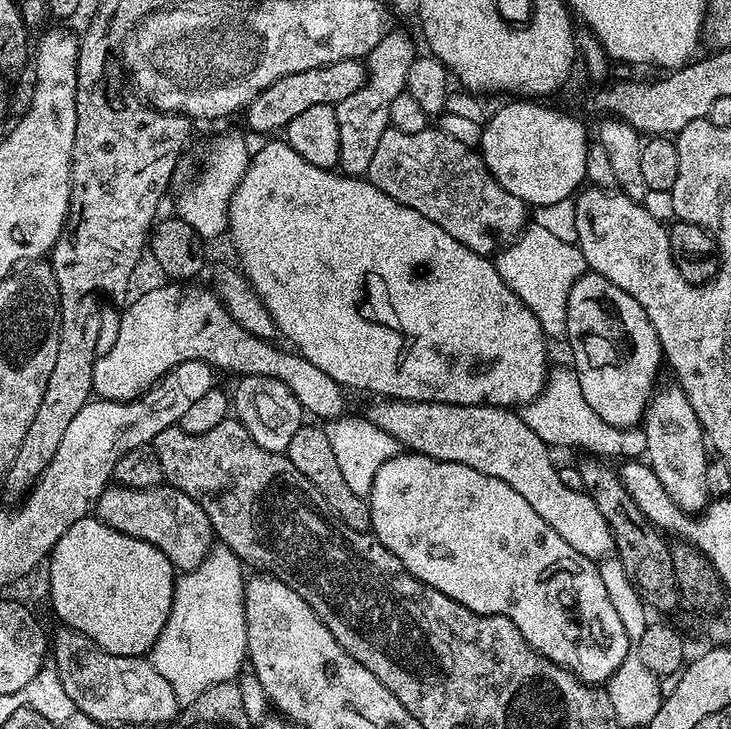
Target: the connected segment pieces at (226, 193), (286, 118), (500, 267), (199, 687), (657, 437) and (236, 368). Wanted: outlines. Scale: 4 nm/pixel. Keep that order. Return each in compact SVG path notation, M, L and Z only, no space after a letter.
M243 135L218 137L200 180L194 181L177 198L175 215L179 216L182 222L190 222L190 226L194 226L194 230L200 235L201 241L209 242L208 240L214 239L215 236L223 237L227 233L228 203L246 174L249 159Z
M343 60L334 62L330 66L318 66L305 72L295 72L286 78L280 78L266 90L258 94L248 103L246 115L248 115L247 127L253 132L276 134L279 130L287 129L288 123L298 114L306 111L306 106L326 106L341 104L350 94L360 89L366 79L366 68L360 60Z
M534 222L529 223L524 231L495 257L494 263L506 286L510 286L531 311L533 308L548 308L548 280L568 280L568 285L572 288L574 282L578 282L578 278L586 271L584 255L576 244L562 242Z
M213 547L208 558L176 581L170 618L154 642L150 659L152 668L170 682L177 701L187 706L215 684L237 679L248 655L244 586L246 568L232 551Z
M663 388L653 395L642 421L642 431L646 434L646 460L652 465L654 474L658 474L658 482L666 486L666 494L670 494L672 501L683 512L700 514L710 503L710 452L706 447L704 427L698 422L698 414L694 414L694 406L690 406L690 398L683 388Z
M164 282L161 288L144 292L124 312L116 337L108 352L101 351L94 362L92 391L101 400L135 400L143 396L157 380L162 379L174 366L191 360L201 360L212 365L221 373L233 372L236 378L246 376L265 376L281 379L288 368L288 356L275 343L258 338L244 330L230 316L217 293L211 287L199 288L196 282Z

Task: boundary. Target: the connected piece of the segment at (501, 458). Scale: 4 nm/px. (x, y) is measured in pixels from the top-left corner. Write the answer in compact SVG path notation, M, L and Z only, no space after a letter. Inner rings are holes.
M376 398L371 401L373 404L366 411L366 418L370 422L374 422L374 426L378 426L378 430L386 430L386 434L390 434L390 438L394 438L405 449L418 452L421 456L429 456L430 458L438 458L446 462L458 462L470 466L474 470L478 470L482 474L486 474L490 478L498 478L502 482L506 482L510 486L510 490L518 490L518 494L522 494L522 498L526 498L526 502L530 502L530 506L534 506L534 510L538 514L538 518L542 518L549 526L558 534L562 534L569 546L574 546L574 550L578 550L578 554L582 554L586 558L594 561L601 561L611 557L614 552L612 542L612 531L606 522L606 518L602 518L598 506L594 506L594 502L589 498L585 491L570 490L566 486L562 486L562 478L560 477L560 468L558 464L552 461L549 445L542 442L542 438L538 438L538 434L534 434L534 430L530 430L530 426L526 426L523 415L519 411L512 408L495 408L494 406L486 406L485 404L475 404L474 406L458 406L457 404L439 404L438 402L414 402L413 400L389 400L387 398Z

